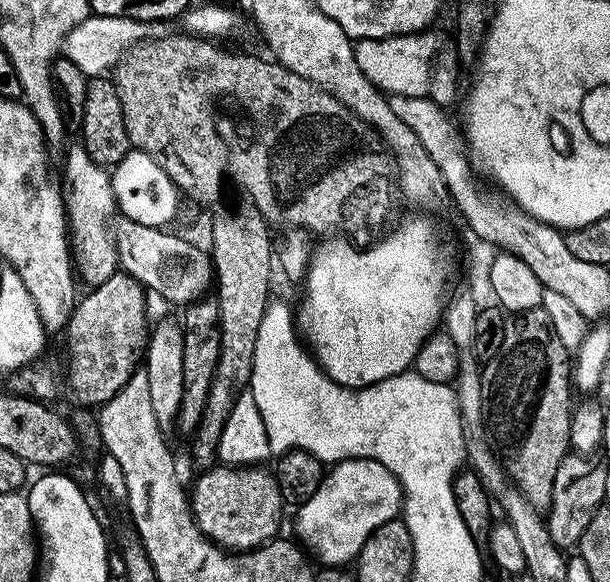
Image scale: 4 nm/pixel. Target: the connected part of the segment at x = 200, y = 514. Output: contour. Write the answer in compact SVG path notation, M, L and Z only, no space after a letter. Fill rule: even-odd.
M215 466L204 471L195 484L195 496L193 492L189 500L195 521L208 540L232 554L252 552L280 535L285 503L276 477L265 469L263 466Z

